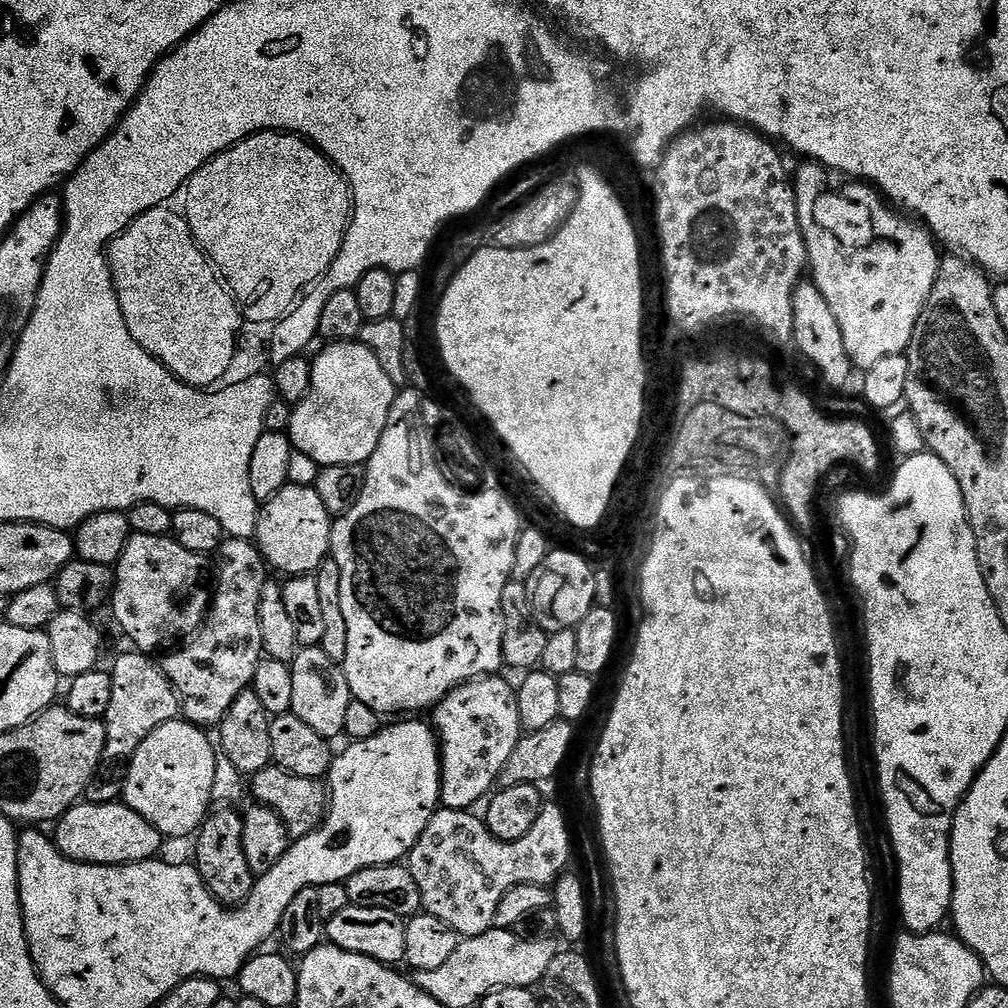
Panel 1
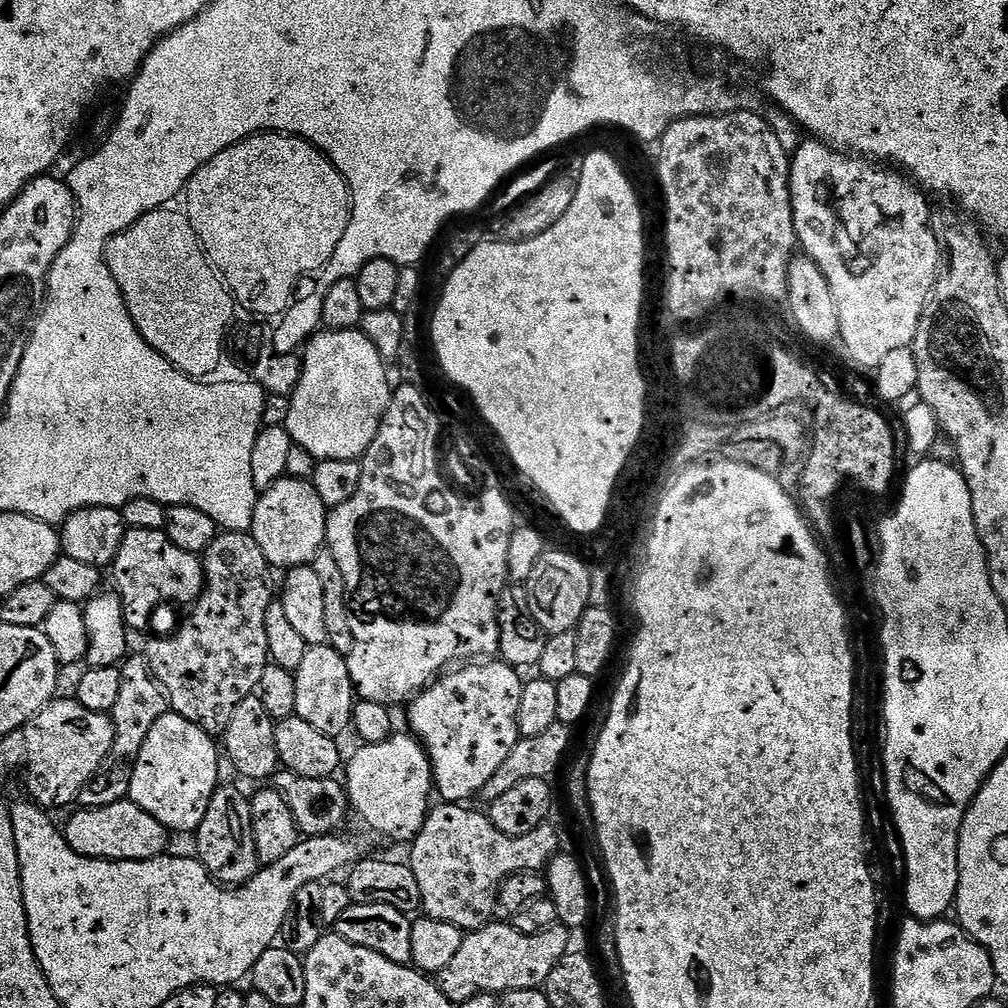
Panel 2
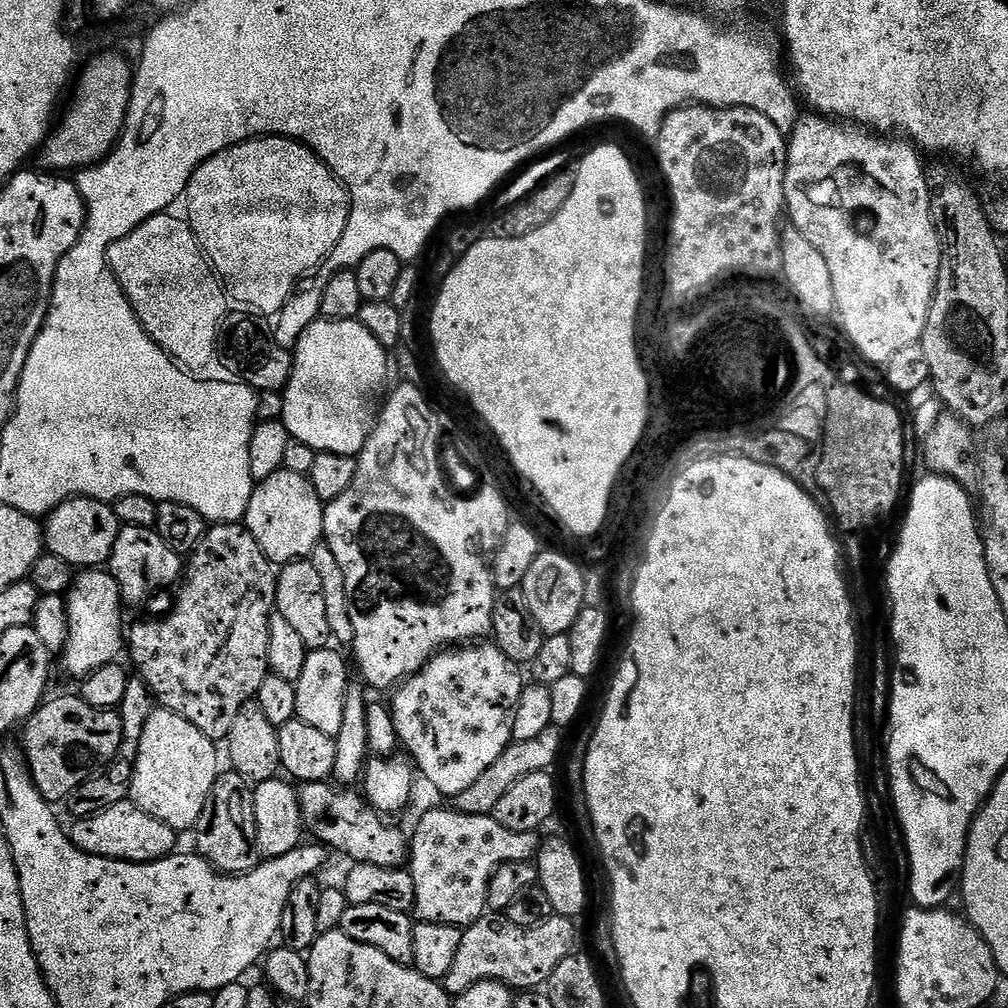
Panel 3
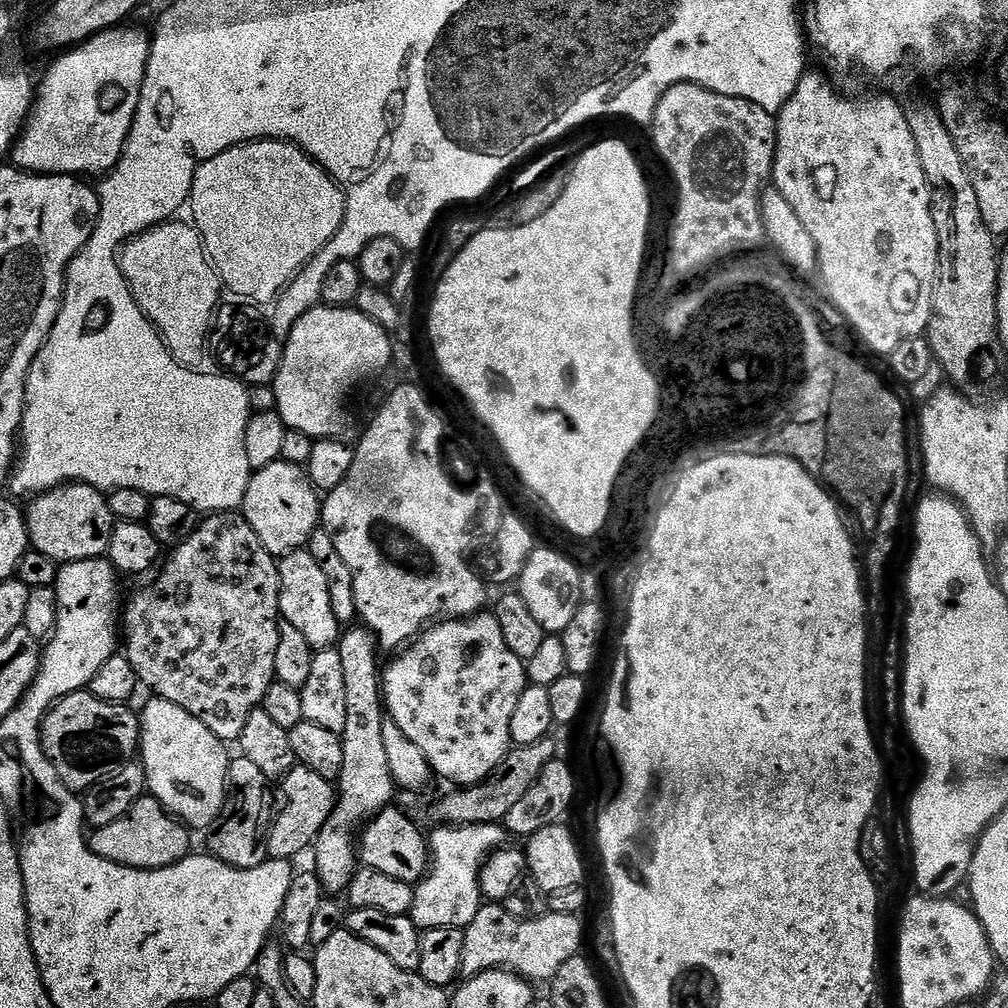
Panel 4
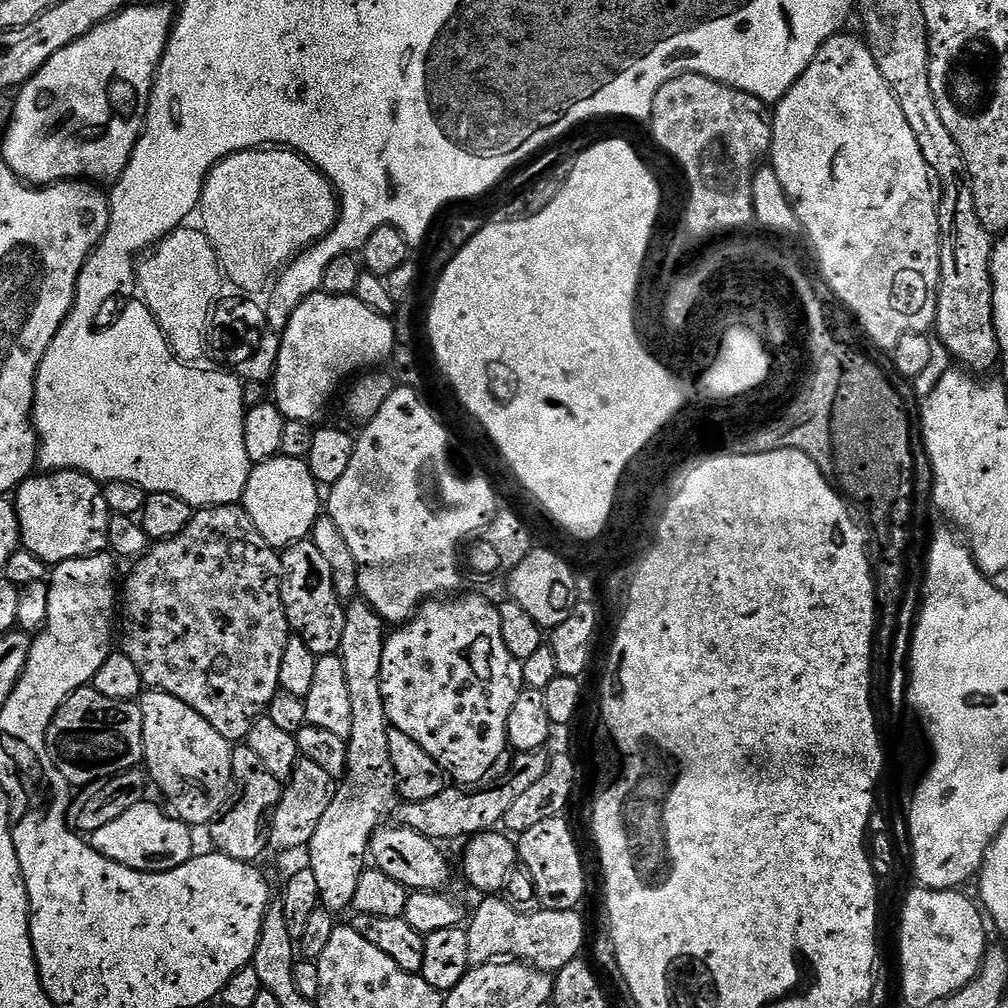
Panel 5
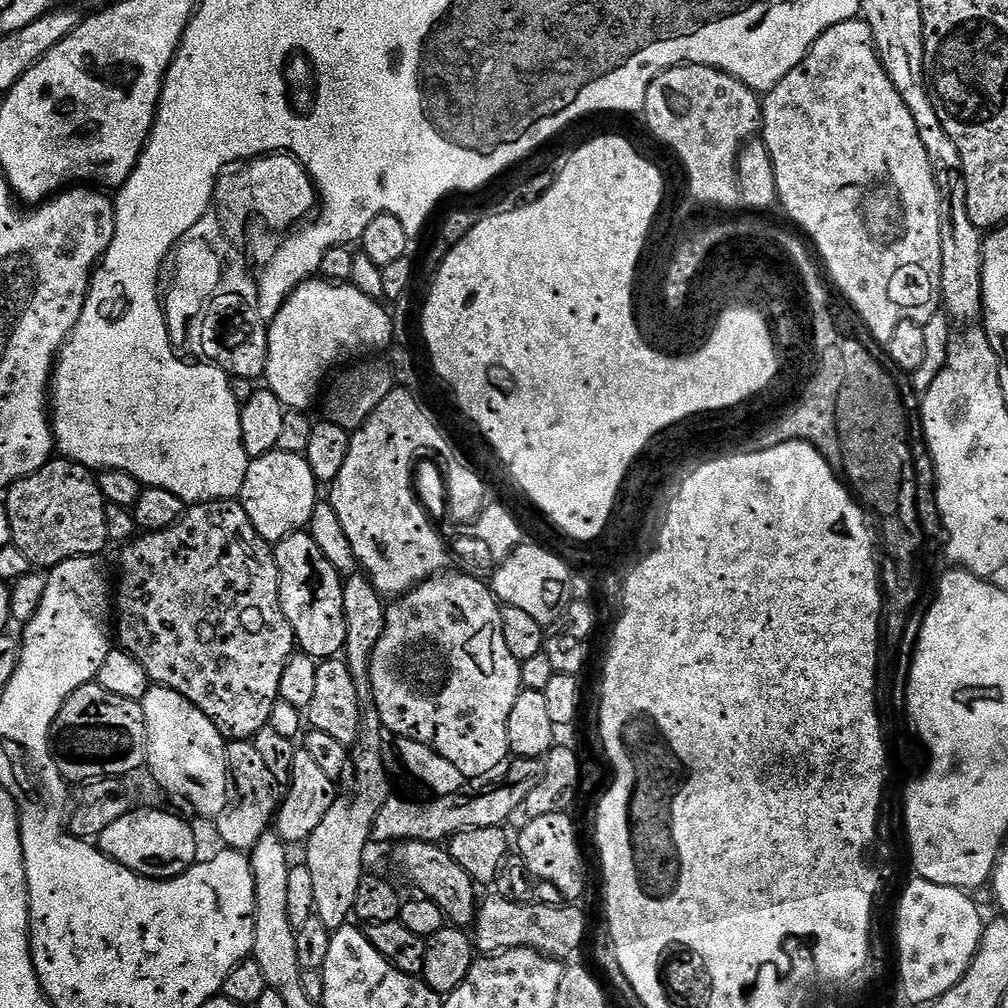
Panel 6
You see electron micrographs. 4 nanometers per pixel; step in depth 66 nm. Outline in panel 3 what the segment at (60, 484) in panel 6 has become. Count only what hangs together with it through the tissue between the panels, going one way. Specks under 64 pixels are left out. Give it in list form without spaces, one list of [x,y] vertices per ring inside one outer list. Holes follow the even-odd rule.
[[[78,496],[62,502],[49,512],[42,531],[47,551],[58,554],[58,558],[66,558],[66,562],[77,569],[92,570],[97,566],[107,565],[121,527],[120,519],[111,503]]]

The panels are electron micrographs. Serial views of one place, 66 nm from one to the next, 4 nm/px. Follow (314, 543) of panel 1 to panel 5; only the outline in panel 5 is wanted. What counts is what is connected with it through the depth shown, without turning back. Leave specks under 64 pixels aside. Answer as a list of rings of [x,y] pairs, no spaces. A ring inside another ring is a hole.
[[[278,455],[272,457],[271,460],[259,461],[249,471],[242,506],[246,510],[246,514],[250,514],[250,522],[254,522],[258,534],[262,534],[262,538],[266,538],[268,545],[277,550],[283,550],[290,544],[296,544],[300,540],[307,540],[311,537],[314,522],[322,514],[322,488],[312,477],[307,459],[299,460]]]

